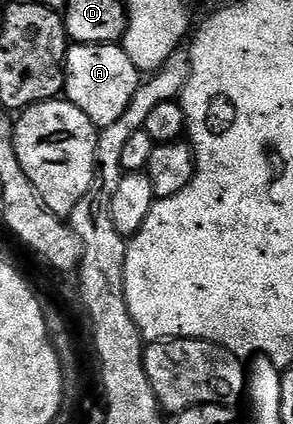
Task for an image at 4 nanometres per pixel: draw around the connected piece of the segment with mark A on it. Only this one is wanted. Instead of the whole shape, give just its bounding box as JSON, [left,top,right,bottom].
[66,44,140,130]

